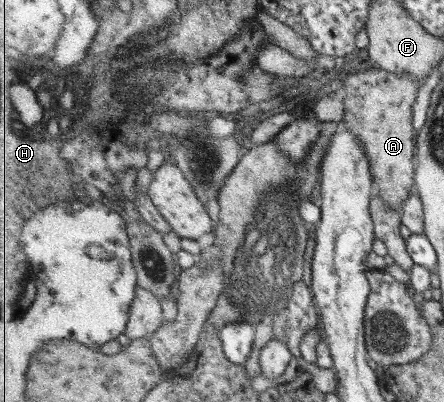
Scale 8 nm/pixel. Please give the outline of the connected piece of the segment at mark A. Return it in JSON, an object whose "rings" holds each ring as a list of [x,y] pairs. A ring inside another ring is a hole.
{"rings":[[[371,64],[370,69],[348,75],[344,88],[344,119],[340,124],[352,129],[368,153],[374,186],[389,207],[400,209],[415,189],[417,133],[412,124],[412,108],[418,98],[420,80],[408,73],[394,74]]]}

